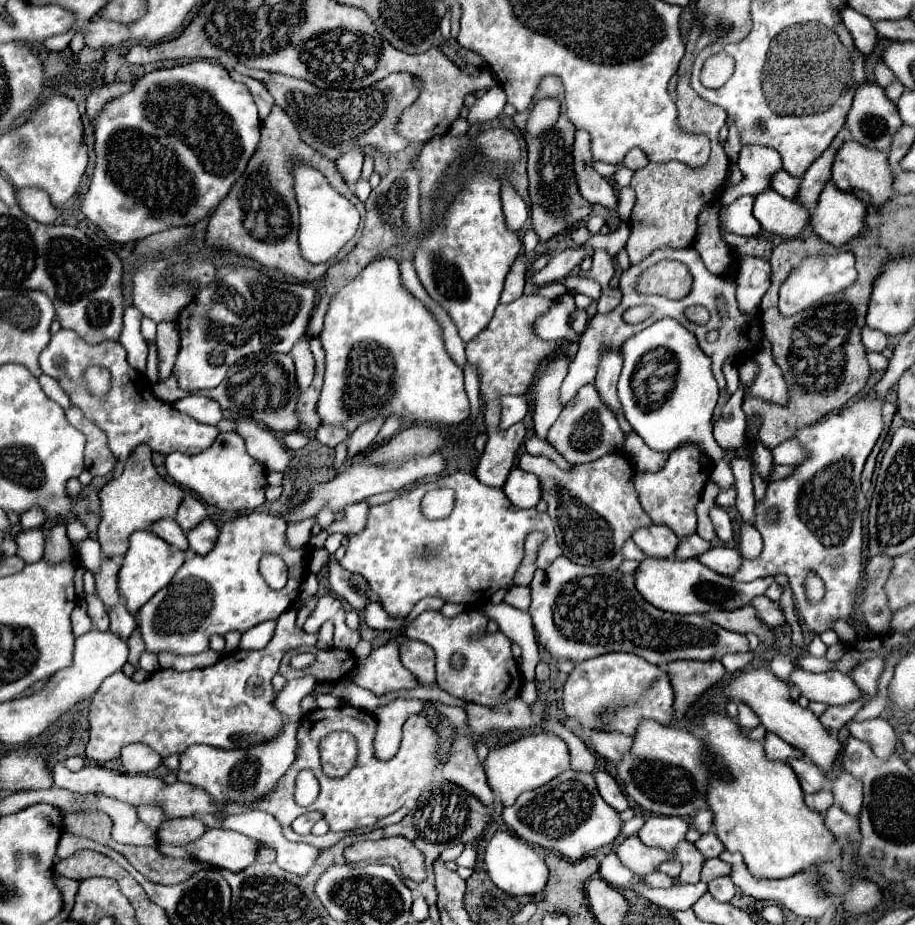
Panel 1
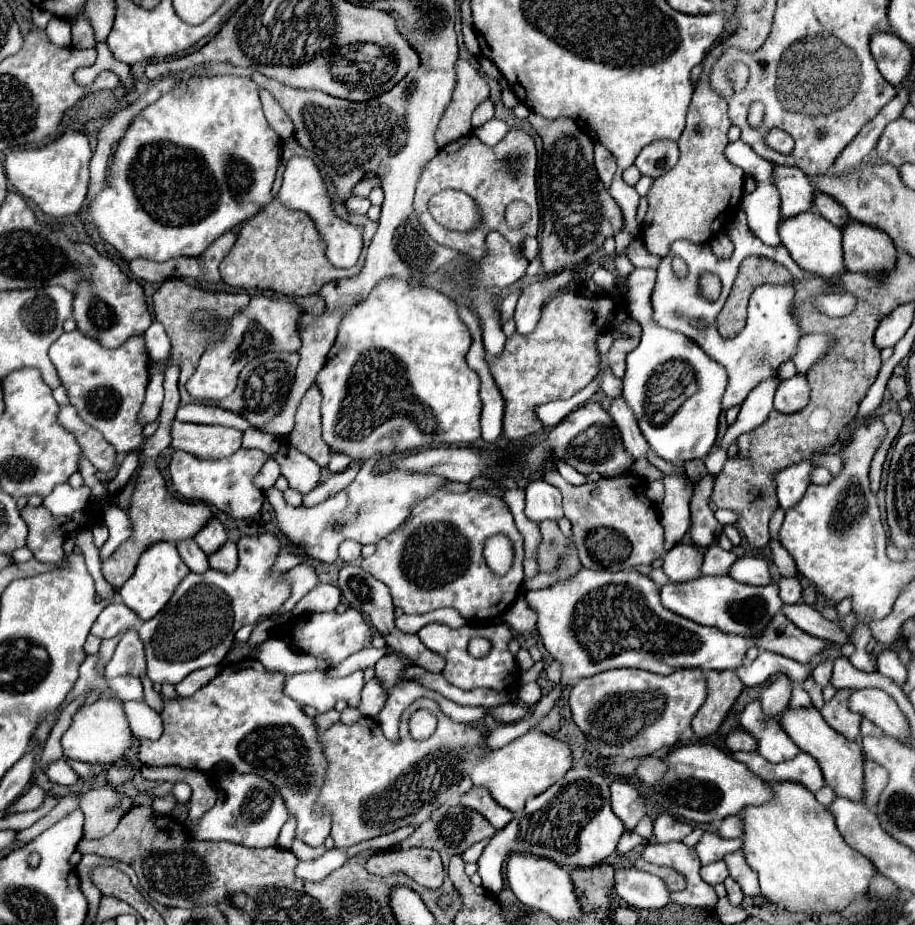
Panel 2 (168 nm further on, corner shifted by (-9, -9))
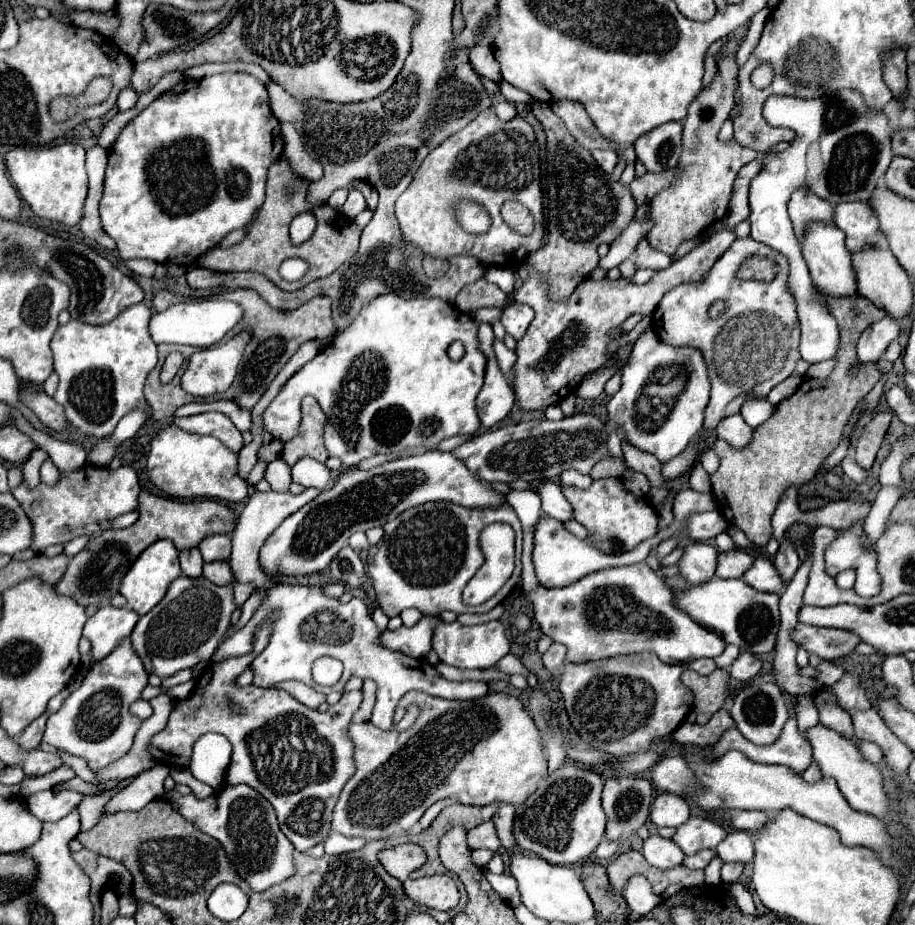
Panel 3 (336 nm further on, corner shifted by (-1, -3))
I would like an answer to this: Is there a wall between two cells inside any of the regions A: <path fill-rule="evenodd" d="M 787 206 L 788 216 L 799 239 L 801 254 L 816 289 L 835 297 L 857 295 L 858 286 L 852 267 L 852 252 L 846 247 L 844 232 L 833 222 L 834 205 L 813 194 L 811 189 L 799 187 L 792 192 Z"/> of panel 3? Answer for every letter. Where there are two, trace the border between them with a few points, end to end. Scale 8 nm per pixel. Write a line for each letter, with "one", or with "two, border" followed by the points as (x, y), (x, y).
A: two, border (832, 221), (811, 220), (803, 228), (803, 233), (799, 239)

